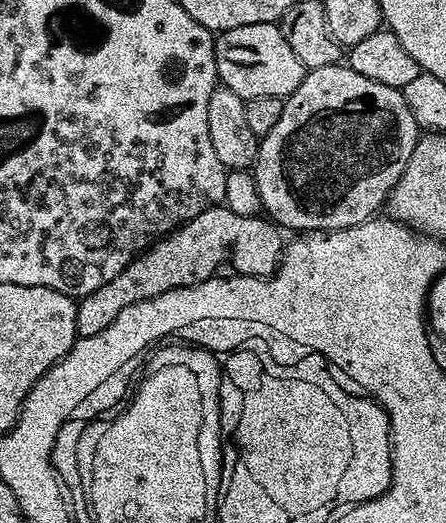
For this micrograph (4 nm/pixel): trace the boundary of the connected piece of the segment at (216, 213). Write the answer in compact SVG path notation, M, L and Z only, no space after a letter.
M224 204L214 205L153 242L144 253L127 263L111 283L103 283L99 291L91 291L91 295L80 298L77 301L77 335L99 335L99 331L103 331L103 327L111 327L119 311L131 307L131 303L143 303L160 293L203 283L228 261L237 268L234 270L238 274L268 279L277 272L281 263L281 236L282 230L264 216L235 215L235 211L226 209Z

